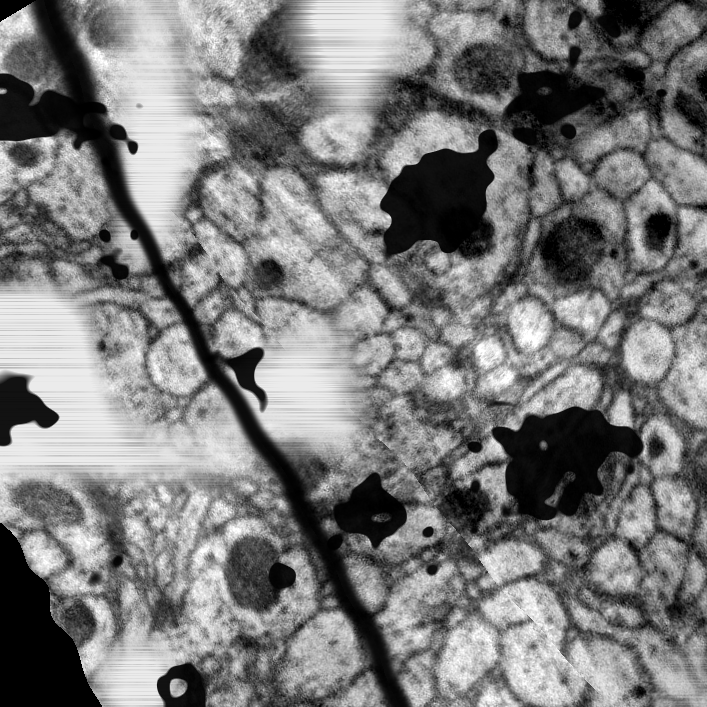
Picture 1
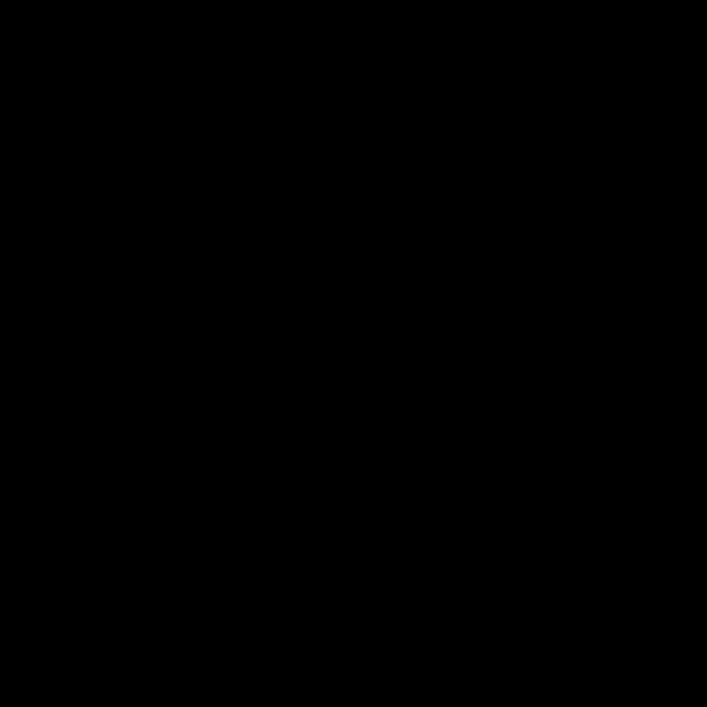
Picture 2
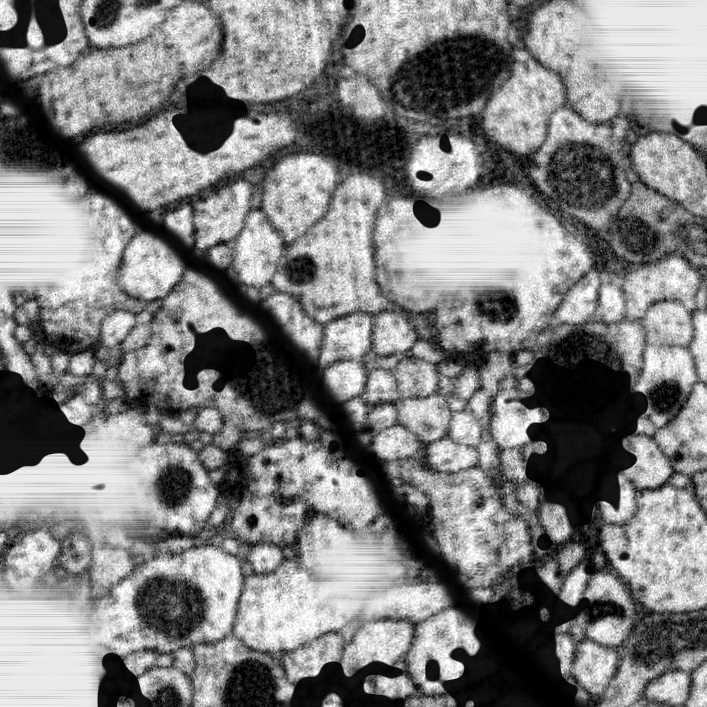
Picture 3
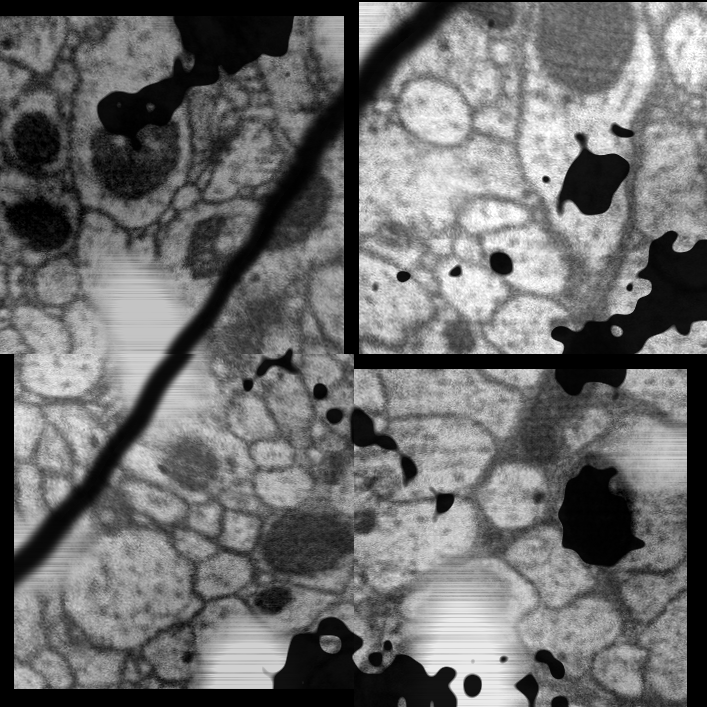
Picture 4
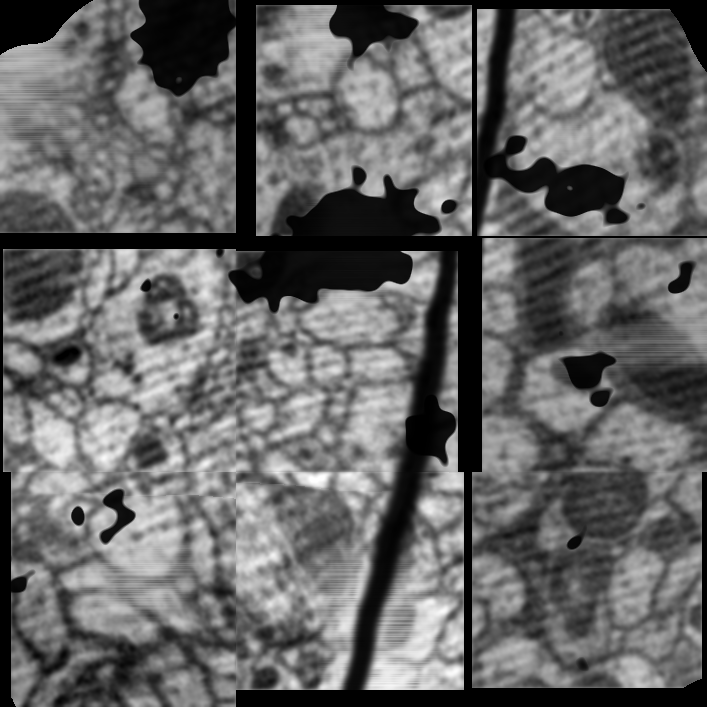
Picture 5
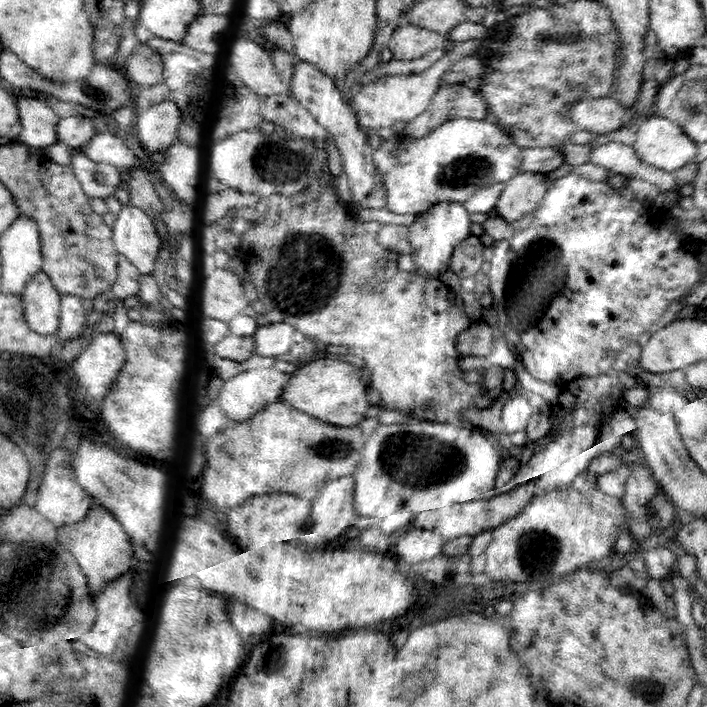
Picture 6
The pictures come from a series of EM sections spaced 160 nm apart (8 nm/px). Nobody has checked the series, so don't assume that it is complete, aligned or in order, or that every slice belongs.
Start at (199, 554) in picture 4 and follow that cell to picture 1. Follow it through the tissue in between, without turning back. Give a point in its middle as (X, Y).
(644, 347)

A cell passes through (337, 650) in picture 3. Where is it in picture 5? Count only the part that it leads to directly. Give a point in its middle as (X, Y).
(8, 412)

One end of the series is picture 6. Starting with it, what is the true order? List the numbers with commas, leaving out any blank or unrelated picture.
6, 1, 3, 4, 5

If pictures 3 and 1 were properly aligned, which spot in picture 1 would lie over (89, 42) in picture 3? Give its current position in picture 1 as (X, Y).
(56, 143)

